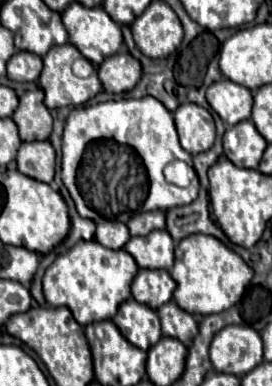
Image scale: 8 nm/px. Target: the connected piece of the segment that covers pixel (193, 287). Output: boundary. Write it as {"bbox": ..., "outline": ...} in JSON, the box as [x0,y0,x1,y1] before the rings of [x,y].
{"bbox":[169,235,253,313],"outline":[[[189,235],[189,239],[181,239],[175,247],[175,265],[169,271],[177,283],[177,291],[173,293],[173,301],[189,313],[221,313],[233,307],[233,303],[241,301],[245,287],[253,279],[253,269],[227,245],[223,245],[213,235]]]}

